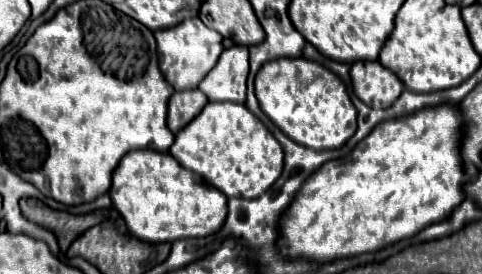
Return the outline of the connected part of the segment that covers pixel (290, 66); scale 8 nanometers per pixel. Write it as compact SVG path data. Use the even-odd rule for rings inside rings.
M281 57L265 63L255 77L255 95L263 113L295 143L303 147L339 149L357 131L357 109L343 81L317 61Z

